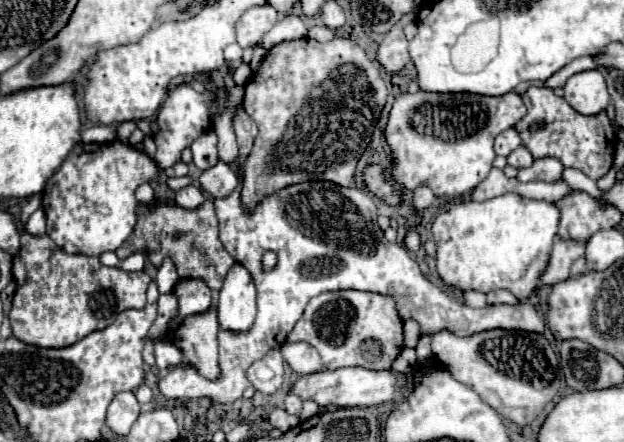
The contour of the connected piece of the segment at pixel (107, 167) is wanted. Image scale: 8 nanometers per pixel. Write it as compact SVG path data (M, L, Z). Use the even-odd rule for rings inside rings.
M118 141L112 145L78 143L44 187L42 207L48 217L46 233L66 253L100 255L104 251L116 251L132 235L136 225L136 187L156 177L156 163L130 145Z

